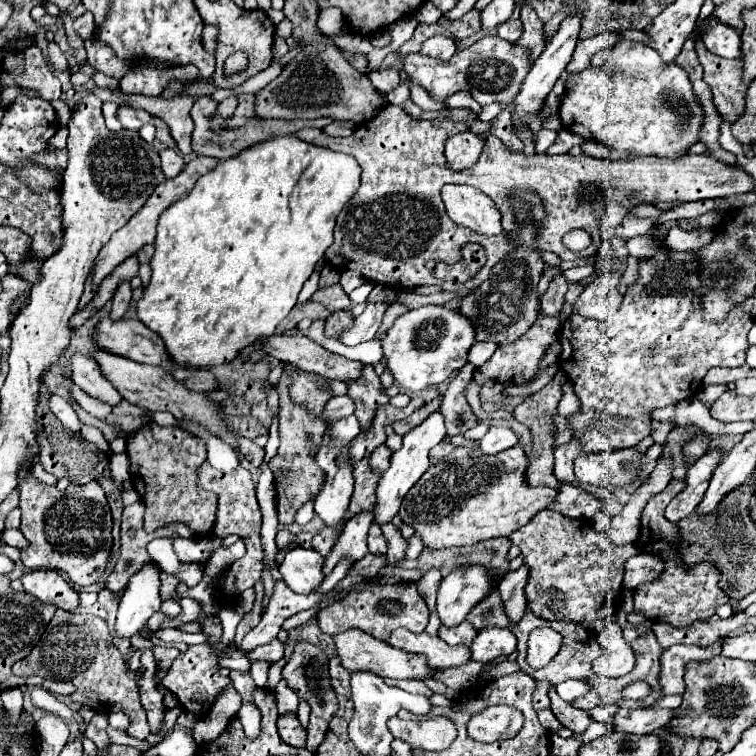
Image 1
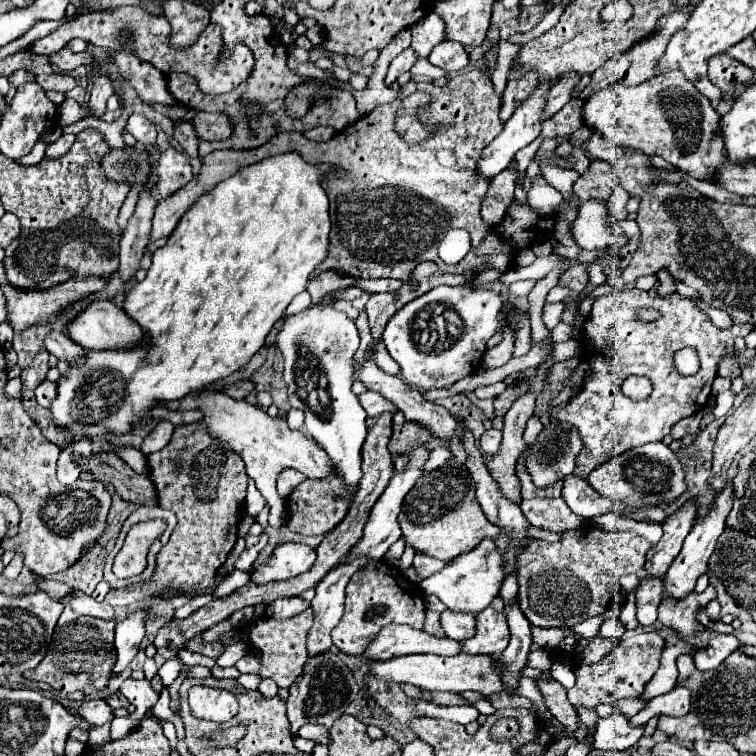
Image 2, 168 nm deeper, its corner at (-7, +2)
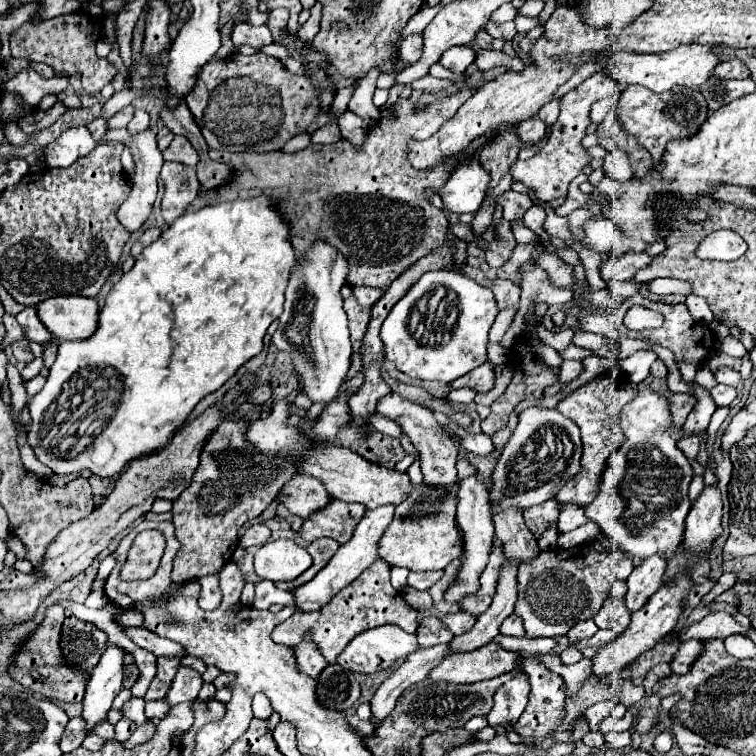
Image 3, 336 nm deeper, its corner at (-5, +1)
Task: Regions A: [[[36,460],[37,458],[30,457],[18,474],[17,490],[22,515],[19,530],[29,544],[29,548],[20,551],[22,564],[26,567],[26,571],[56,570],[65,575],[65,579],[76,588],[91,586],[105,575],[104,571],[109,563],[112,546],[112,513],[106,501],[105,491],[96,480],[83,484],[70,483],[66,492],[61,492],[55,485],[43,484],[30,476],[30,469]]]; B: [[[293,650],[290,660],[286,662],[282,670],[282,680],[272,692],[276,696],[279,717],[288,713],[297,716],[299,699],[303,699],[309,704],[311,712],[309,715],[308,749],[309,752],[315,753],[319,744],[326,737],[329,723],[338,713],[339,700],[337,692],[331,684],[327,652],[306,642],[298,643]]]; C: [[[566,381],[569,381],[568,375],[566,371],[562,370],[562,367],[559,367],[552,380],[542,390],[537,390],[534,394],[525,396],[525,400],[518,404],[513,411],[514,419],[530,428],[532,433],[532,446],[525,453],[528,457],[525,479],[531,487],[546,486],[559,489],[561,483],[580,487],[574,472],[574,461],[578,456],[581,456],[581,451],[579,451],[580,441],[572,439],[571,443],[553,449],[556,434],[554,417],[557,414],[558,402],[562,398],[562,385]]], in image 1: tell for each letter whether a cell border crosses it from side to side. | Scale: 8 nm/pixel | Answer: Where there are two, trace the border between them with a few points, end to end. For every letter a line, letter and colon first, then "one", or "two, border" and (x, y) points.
A: one
B: two, border (282, 677), (290, 688), (299, 698)
C: two, border (554, 449), (552, 472), (560, 483)

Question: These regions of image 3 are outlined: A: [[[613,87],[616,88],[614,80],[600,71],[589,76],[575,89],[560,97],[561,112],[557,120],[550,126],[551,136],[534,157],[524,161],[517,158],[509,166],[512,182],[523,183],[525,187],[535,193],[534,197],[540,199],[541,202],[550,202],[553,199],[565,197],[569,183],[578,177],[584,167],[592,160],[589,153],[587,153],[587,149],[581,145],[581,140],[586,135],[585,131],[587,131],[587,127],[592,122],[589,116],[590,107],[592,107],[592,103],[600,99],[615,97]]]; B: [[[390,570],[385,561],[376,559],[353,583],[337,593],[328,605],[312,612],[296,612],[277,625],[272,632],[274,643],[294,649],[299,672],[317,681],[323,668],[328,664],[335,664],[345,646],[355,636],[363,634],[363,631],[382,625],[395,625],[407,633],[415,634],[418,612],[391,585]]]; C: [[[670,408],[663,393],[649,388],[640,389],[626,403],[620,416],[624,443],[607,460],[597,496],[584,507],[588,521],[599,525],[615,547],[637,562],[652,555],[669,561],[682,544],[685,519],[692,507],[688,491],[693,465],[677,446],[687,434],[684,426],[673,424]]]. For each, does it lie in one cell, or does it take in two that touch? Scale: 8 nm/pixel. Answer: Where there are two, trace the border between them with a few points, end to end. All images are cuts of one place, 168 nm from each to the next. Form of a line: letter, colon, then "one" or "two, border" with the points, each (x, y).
A: one
B: two, border (293, 648), (305, 636), (308, 636), (328, 663)
C: one

